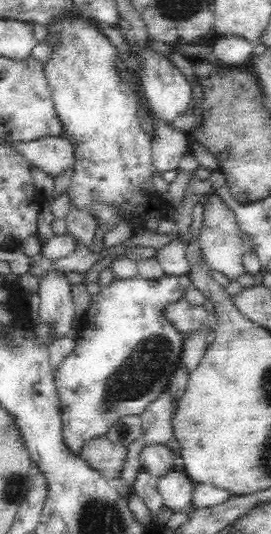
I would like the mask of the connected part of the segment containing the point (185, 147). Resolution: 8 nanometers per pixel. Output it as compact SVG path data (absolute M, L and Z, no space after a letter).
M154 115L153 119L155 119L155 134L150 138L155 170L162 174L170 170L177 170L181 158L190 152L189 137L187 133L177 130Z

